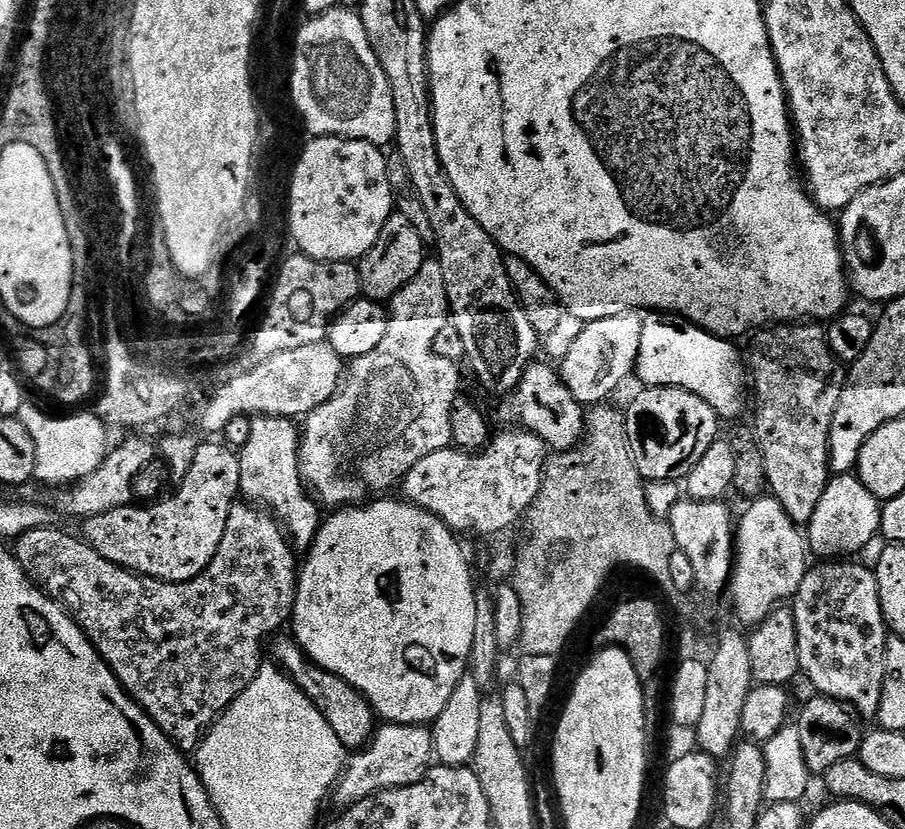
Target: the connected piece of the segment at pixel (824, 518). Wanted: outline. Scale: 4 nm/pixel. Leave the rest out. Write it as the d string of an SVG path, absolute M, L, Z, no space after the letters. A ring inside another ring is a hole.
M836 474L831 477L826 486L826 494L822 494L821 500L818 501L818 510L814 510L814 518L806 525L806 544L813 553L816 552L822 558L852 558L862 550L862 546L866 546L866 542L870 542L870 538L874 538L880 532L880 513L882 511L881 501L874 498L874 494L870 494L870 490L866 490L866 486L862 486L859 476L855 474Z

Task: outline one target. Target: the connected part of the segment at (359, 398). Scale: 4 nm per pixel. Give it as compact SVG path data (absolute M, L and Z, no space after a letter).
M424 259L422 270L418 270L387 305L386 315L388 325L382 342L378 342L370 354L357 356L347 365L346 379L339 392L308 414L302 424L300 476L309 493L328 510L359 506L381 494L391 493L388 491L395 484L397 487L426 454L434 454L452 444L450 414L462 388L455 362L447 360L436 346L437 338L450 324L448 295L439 259Z

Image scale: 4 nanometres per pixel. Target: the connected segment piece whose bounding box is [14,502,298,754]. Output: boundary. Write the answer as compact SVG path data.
M248 502L233 503L230 510L230 518L226 522L226 530L218 550L214 554L212 561L204 571L199 572L193 580L183 580L180 584L174 584L166 580L149 580L142 576L137 576L134 572L127 572L124 568L119 568L114 562L102 558L102 554L94 551L89 544L84 543L79 535L67 536L60 528L45 526L35 528L26 534L16 537L14 541L14 555L22 566L22 570L31 578L37 588L43 588L49 596L55 598L66 609L69 616L75 620L77 626L86 634L88 641L95 646L98 654L112 667L112 672L118 678L118 682L124 691L132 697L135 704L139 704L140 709L151 718L155 724L176 743L177 748L185 754L195 753L204 737L208 735L209 728L220 719L220 715L233 704L254 682L254 678L259 674L264 660L264 643L279 630L287 625L292 619L294 602L296 601L296 582L298 579L298 559L289 539L284 534L276 517L267 510L261 510Z

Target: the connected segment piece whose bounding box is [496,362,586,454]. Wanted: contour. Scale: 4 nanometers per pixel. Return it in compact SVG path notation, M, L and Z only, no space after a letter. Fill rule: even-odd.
M540 363L531 364L512 395L503 397L501 404L504 405L497 410L496 416L504 423L501 425L519 425L523 431L533 432L544 440L553 453L568 452L584 439L586 412L583 407L580 409L581 401L564 385L559 371L551 363Z

